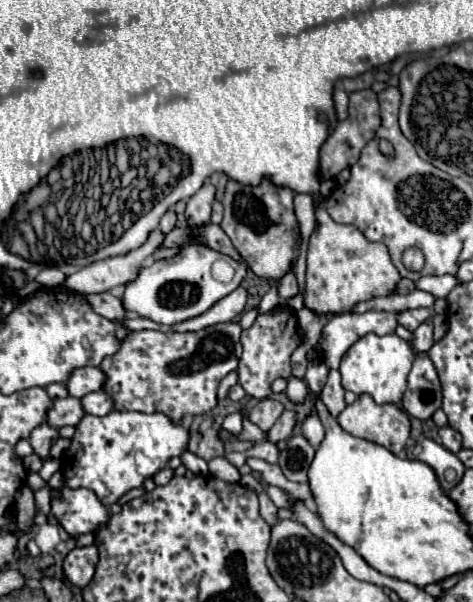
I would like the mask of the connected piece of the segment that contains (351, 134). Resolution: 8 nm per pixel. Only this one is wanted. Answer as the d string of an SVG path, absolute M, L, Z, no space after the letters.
M362 89L350 93L350 115L346 121L340 121L338 127L330 133L330 137L324 141L320 149L320 177L322 179L334 179L342 169L348 169L356 165L360 151L372 137L376 137L376 129L380 127L380 103L378 95L372 89Z

